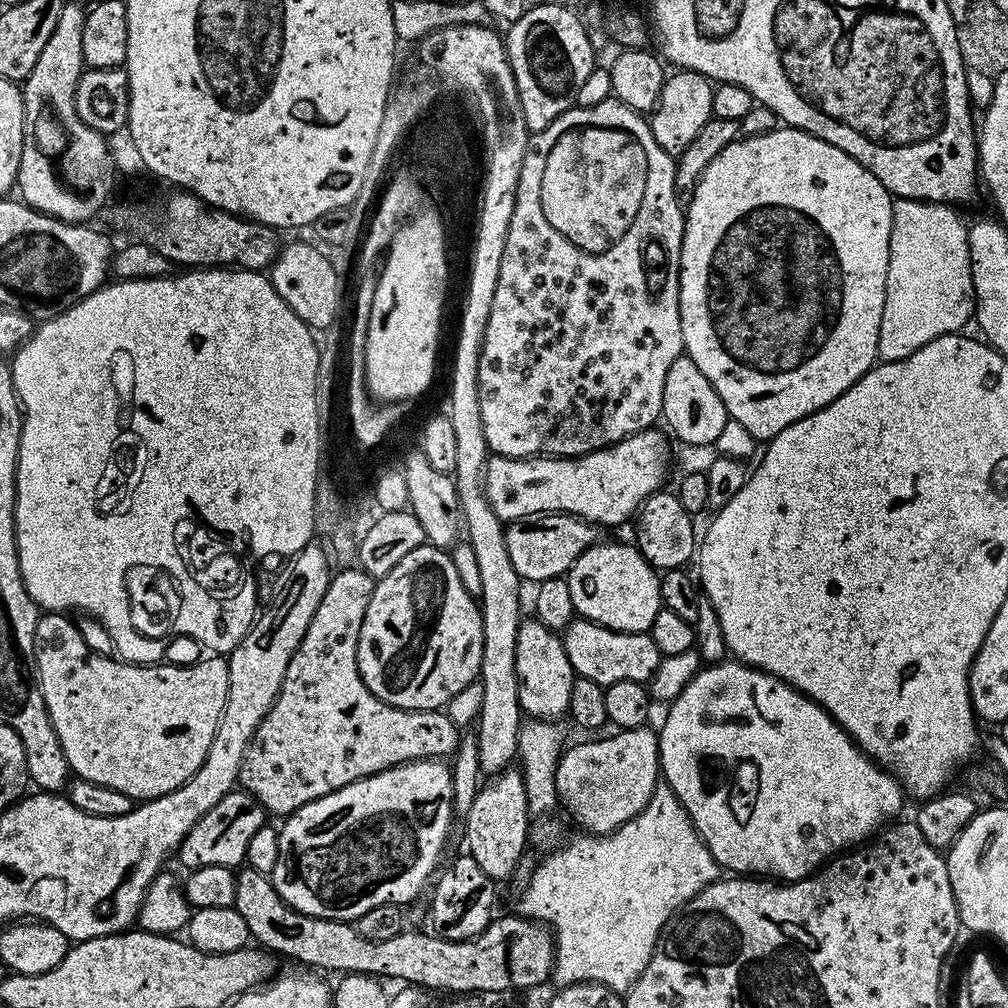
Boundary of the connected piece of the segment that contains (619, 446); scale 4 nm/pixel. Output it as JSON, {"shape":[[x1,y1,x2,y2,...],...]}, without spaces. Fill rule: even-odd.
{"shape":[[655,427,647,428,607,448,599,448,596,452,587,452,585,456,575,458,515,460,509,456,489,455,488,465,484,467,484,496,501,522,522,520,525,516,549,512,567,512,570,516,578,516,597,526,631,521,645,498,665,487,664,479,668,476,672,452,668,449,669,437,663,431,656,431]]}

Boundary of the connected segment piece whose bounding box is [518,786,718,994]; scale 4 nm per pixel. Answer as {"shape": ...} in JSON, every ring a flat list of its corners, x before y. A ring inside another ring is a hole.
{"shape":[[657,786,652,791,652,796,649,797,642,811,634,818,630,818,630,822,626,822,621,828,615,828,606,836,579,835,574,837,569,844,567,842,561,843,558,848,549,851,545,855,549,856,541,864,537,863,533,867,532,876,526,882,525,888,528,889,520,896,518,912,519,915,527,916,530,920,539,920,550,925,556,942,554,980,557,980,557,985,567,986,591,982,593,984,604,984,607,988,612,988,615,992,624,994,631,988,635,980,640,977,642,970,646,970,646,966,656,949,662,926,671,918,676,909,681,908,690,898,694,898,706,885,716,883,718,879,718,865,710,854,710,850,705,846,704,839,696,833,696,827,693,826,691,818,686,814,682,802,673,794,671,788,667,786]]}

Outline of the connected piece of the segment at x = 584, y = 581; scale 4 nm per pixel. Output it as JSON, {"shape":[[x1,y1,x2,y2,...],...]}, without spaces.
{"shape":[[597,542,582,553,566,574,570,586,570,598,576,612,585,620,606,626,615,632,648,632,654,618,660,613,660,576,657,569,646,562,640,549,628,544,603,544]]}

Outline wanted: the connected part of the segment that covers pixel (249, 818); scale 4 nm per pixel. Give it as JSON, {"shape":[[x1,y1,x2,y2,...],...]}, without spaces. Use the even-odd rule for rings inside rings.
{"shape":[[243,790,227,792,218,802,218,806,210,806,198,822,186,834,186,838,180,844,178,857,184,870,201,868,202,866,226,866,233,870,239,869,245,863,250,838,254,838,256,831,266,824,266,813,255,796]]}

